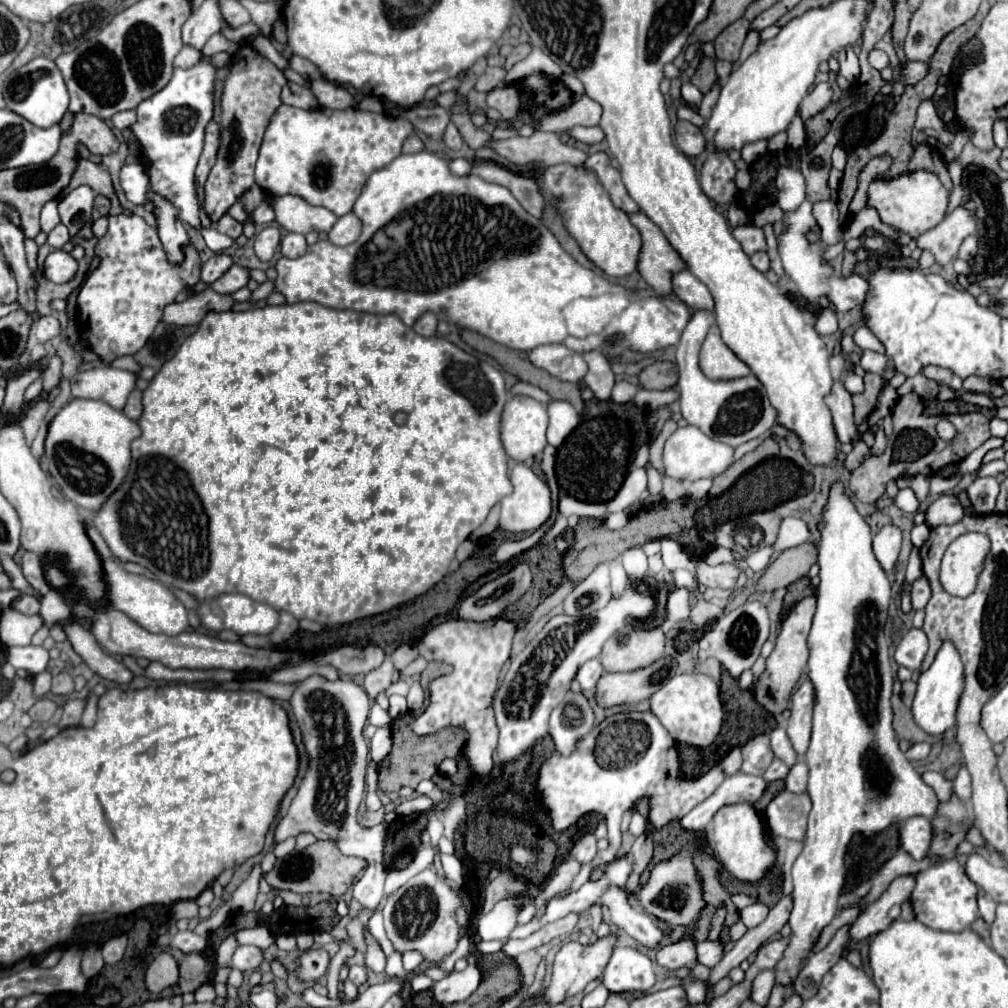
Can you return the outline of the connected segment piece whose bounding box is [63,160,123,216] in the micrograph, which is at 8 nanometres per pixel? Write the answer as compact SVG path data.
M79 160L77 170L75 170L69 186L63 192L67 194L67 192L71 192L71 190L75 190L77 186L83 186L83 184L91 186L97 194L107 196L111 200L111 210L109 210L111 216L123 212L123 206L119 204L119 198L113 190L113 184L111 184L111 176L109 176L109 172L103 164L93 164L91 160Z

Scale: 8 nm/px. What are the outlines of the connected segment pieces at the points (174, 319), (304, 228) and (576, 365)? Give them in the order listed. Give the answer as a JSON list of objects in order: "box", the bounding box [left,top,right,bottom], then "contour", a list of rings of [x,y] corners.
[{"box":[163,288,235,326],"contour":[[[211,288],[187,298],[185,302],[173,302],[165,308],[163,320],[173,326],[199,324],[207,312],[227,312],[235,306],[235,300],[229,294],[217,294]]]},{"box":[269,196,337,232],"contour":[[[299,196],[271,198],[269,204],[275,210],[277,224],[287,232],[329,232],[337,222],[337,216],[331,210],[323,206],[311,206]]]},{"box":[529,344,587,382],"contour":[[[547,344],[539,346],[529,352],[529,360],[537,366],[547,370],[559,380],[579,382],[587,374],[587,364],[581,354],[569,350],[563,344]]]}]

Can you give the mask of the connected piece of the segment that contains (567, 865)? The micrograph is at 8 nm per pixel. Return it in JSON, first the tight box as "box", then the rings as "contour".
{"box":[517,856,581,922],"contour":[[[565,856],[563,862],[555,868],[555,874],[551,876],[551,880],[545,884],[545,888],[539,892],[539,896],[537,896],[527,908],[523,908],[523,910],[519,912],[519,918],[517,918],[517,920],[519,920],[519,922],[531,920],[531,918],[535,916],[535,912],[537,912],[539,906],[543,906],[551,896],[555,896],[555,894],[559,894],[559,892],[565,892],[565,890],[571,886],[571,882],[573,882],[573,878],[579,874],[579,870],[581,870],[581,864],[579,864],[575,858]]]}

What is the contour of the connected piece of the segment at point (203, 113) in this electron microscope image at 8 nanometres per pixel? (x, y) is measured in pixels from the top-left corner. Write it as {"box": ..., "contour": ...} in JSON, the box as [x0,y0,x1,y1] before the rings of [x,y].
{"box":[131,56,217,228],"contour":[[[207,56],[191,68],[175,68],[171,82],[161,92],[137,106],[137,122],[131,126],[151,162],[147,164],[151,188],[155,188],[155,192],[161,196],[167,196],[167,200],[179,208],[179,218],[189,222],[193,228],[201,228],[201,206],[195,196],[195,166],[203,150],[205,126],[213,118],[215,74],[217,68]]]}

